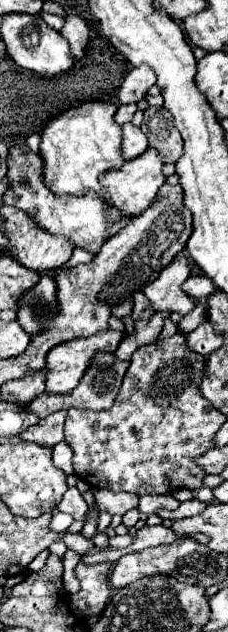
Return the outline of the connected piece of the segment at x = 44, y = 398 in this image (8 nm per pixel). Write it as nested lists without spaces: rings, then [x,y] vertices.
[[[96,353],[96,357],[92,359],[92,365],[86,369],[84,377],[80,379],[78,387],[66,395],[48,395],[48,393],[42,393],[40,397],[36,397],[30,405],[28,405],[28,411],[36,413],[40,419],[56,413],[56,411],[62,411],[62,409],[92,409],[92,411],[102,411],[102,409],[110,409],[114,399],[116,399],[116,393],[122,385],[122,379],[124,379],[124,373],[128,369],[130,361],[120,361],[116,359],[114,353]]]

